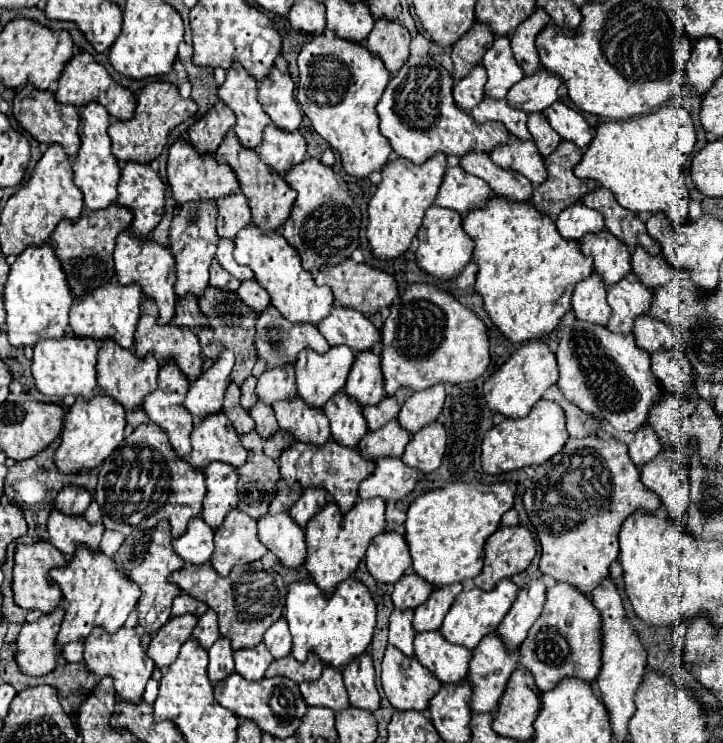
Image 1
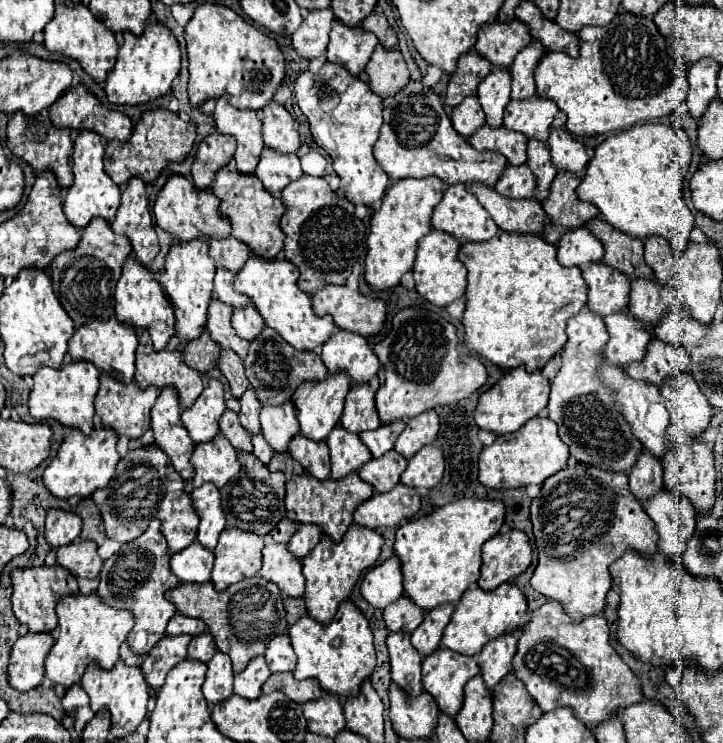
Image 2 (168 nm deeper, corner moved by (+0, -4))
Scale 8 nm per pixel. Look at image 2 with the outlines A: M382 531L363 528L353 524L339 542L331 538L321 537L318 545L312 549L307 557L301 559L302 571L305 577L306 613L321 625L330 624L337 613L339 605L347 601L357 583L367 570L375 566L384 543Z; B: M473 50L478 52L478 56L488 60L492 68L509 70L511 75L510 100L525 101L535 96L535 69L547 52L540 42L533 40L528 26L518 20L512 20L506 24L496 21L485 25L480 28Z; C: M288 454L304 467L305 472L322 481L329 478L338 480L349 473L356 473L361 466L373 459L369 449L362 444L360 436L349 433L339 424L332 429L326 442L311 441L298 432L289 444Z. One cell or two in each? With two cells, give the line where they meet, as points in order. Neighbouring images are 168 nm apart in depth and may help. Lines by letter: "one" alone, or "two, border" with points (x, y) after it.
A: one
B: two, border (533, 40), (515, 55), (509, 69)
C: two, border (325, 442), (329, 451), (331, 477)

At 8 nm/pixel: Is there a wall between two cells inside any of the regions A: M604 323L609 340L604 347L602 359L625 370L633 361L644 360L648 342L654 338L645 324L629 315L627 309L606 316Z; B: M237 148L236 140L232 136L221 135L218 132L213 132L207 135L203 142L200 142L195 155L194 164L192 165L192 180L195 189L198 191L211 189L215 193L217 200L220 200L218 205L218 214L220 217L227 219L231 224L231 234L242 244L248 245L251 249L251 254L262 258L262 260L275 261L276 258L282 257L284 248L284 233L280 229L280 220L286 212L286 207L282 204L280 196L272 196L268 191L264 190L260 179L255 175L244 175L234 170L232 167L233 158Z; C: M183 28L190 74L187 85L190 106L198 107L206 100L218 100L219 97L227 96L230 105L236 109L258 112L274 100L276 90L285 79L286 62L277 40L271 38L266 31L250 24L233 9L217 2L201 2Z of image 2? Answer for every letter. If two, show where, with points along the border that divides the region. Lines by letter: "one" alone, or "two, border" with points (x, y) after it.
A: one
B: two, border (231, 165), (224, 166), (213, 177), (210, 188)
C: one

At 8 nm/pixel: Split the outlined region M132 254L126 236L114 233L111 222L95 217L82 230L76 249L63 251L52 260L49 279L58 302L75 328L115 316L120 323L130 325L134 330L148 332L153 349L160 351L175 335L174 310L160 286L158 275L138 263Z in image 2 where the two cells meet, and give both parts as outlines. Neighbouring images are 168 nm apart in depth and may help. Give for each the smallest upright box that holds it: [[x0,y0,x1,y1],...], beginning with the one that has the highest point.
[[50,217,133,328],[115,256,175,350]]

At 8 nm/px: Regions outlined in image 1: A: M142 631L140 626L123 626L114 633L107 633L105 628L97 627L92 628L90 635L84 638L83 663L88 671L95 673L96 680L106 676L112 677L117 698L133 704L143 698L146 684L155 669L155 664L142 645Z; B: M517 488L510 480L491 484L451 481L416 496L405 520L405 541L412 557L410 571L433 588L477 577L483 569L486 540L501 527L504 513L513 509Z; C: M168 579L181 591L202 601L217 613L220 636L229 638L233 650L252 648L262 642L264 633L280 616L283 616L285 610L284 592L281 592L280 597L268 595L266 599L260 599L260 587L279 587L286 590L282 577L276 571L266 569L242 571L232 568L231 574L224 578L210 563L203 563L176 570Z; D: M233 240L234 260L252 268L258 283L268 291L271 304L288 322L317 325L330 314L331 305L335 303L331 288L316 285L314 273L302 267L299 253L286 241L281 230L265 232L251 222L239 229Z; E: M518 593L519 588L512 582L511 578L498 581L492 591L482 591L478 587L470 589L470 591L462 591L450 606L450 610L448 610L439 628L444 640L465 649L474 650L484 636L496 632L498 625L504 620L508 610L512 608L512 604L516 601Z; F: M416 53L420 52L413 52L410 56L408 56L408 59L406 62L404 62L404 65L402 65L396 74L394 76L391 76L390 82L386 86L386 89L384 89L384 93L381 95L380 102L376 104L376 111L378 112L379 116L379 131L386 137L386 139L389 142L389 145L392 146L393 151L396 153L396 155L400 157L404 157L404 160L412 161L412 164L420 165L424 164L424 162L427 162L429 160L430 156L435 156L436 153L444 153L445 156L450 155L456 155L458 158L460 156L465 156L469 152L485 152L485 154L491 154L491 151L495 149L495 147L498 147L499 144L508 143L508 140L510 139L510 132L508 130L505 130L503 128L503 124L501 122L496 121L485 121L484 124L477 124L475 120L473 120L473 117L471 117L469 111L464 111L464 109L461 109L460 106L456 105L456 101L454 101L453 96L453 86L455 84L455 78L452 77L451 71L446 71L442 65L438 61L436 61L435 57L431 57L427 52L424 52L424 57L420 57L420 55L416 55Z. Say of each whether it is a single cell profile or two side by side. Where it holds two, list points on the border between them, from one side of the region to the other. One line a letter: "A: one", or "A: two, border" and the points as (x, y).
A: one
B: one
C: one
D: one
E: one
F: one

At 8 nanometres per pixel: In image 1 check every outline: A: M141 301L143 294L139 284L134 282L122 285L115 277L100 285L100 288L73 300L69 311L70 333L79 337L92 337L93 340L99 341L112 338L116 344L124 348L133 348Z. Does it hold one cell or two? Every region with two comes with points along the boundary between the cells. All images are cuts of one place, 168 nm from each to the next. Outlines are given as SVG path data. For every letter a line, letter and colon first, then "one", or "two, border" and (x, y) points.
A: one

